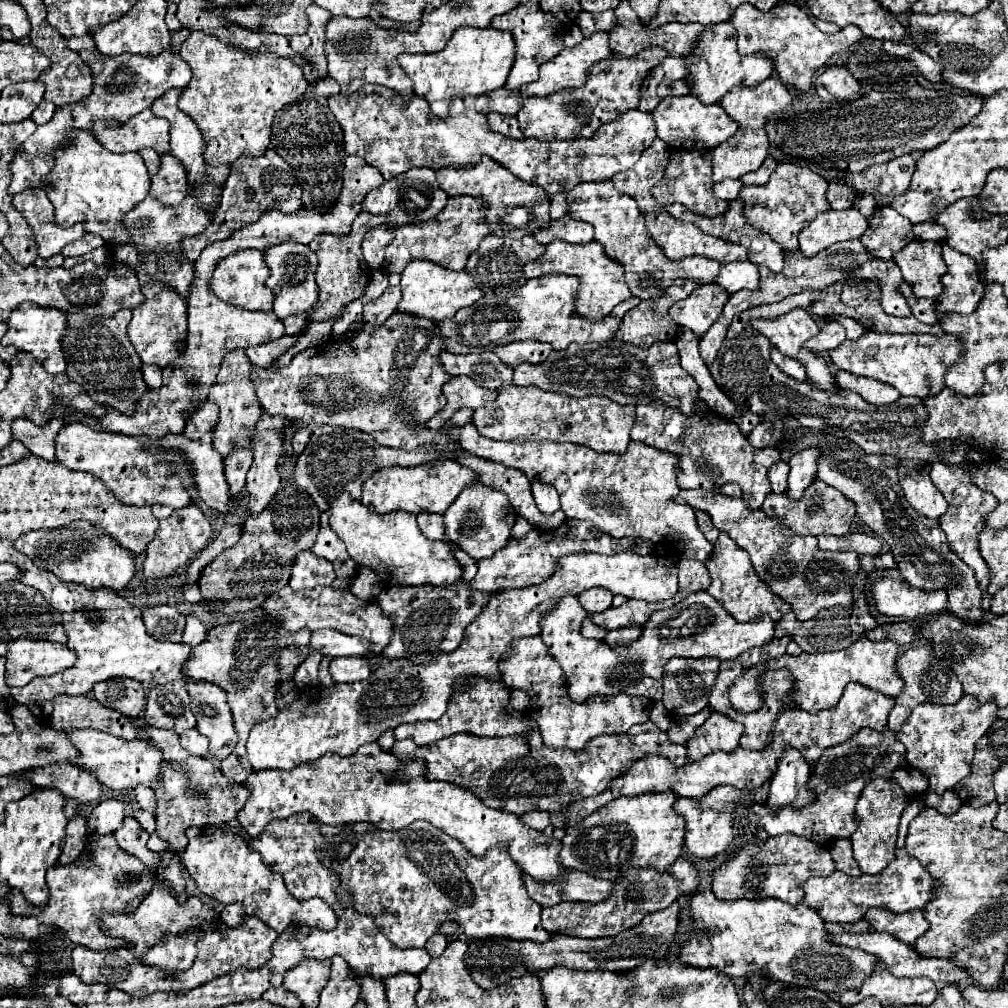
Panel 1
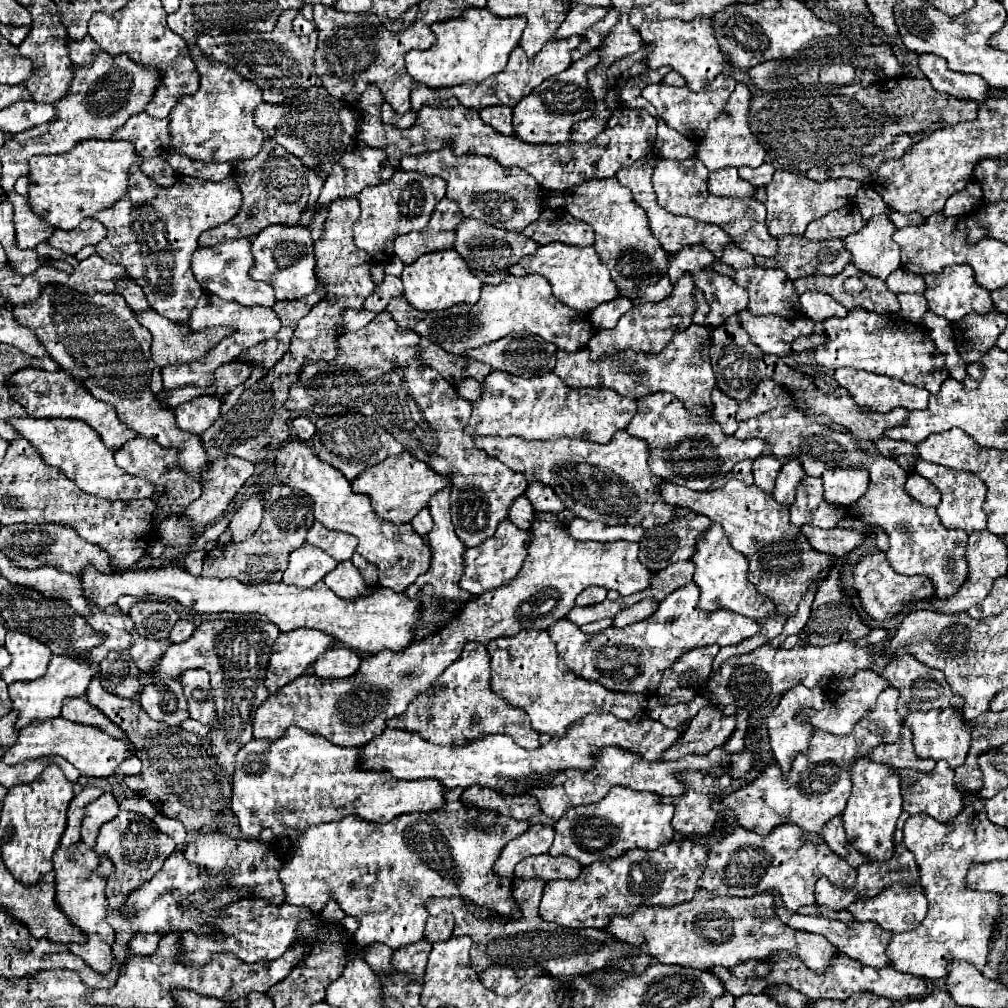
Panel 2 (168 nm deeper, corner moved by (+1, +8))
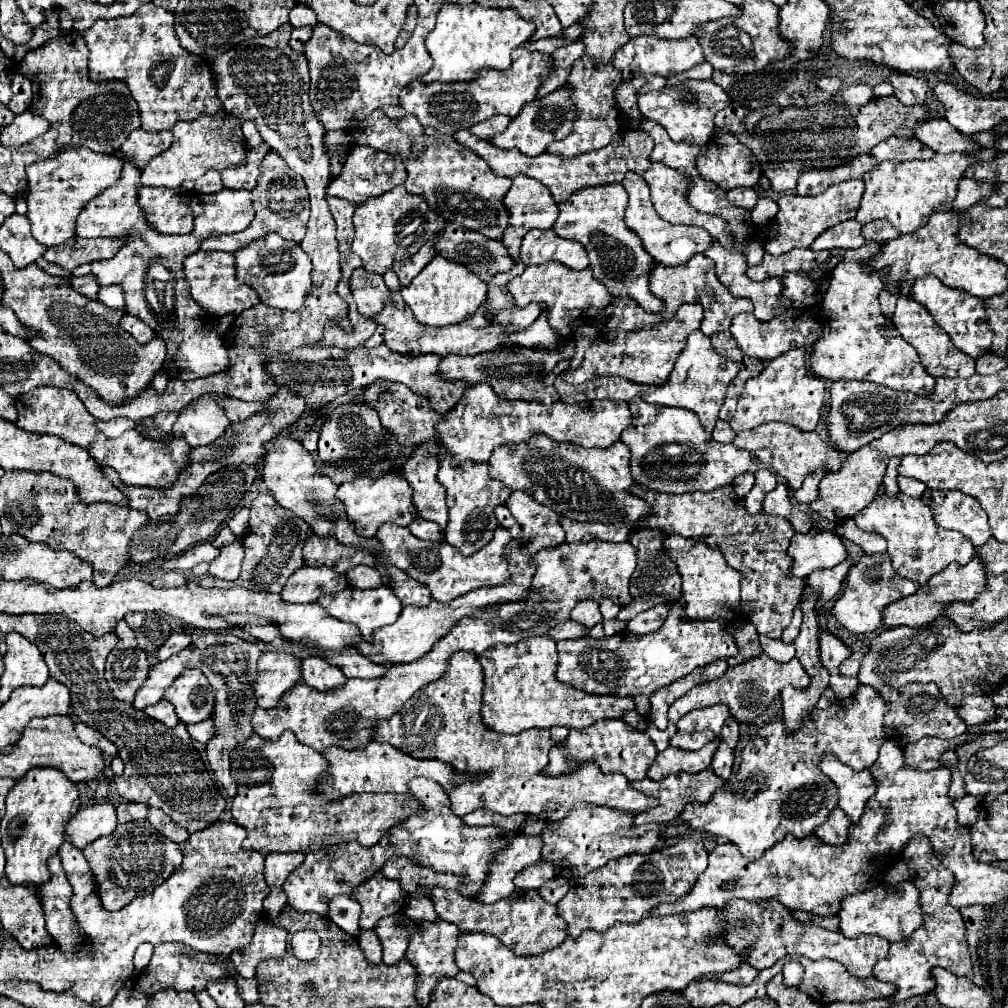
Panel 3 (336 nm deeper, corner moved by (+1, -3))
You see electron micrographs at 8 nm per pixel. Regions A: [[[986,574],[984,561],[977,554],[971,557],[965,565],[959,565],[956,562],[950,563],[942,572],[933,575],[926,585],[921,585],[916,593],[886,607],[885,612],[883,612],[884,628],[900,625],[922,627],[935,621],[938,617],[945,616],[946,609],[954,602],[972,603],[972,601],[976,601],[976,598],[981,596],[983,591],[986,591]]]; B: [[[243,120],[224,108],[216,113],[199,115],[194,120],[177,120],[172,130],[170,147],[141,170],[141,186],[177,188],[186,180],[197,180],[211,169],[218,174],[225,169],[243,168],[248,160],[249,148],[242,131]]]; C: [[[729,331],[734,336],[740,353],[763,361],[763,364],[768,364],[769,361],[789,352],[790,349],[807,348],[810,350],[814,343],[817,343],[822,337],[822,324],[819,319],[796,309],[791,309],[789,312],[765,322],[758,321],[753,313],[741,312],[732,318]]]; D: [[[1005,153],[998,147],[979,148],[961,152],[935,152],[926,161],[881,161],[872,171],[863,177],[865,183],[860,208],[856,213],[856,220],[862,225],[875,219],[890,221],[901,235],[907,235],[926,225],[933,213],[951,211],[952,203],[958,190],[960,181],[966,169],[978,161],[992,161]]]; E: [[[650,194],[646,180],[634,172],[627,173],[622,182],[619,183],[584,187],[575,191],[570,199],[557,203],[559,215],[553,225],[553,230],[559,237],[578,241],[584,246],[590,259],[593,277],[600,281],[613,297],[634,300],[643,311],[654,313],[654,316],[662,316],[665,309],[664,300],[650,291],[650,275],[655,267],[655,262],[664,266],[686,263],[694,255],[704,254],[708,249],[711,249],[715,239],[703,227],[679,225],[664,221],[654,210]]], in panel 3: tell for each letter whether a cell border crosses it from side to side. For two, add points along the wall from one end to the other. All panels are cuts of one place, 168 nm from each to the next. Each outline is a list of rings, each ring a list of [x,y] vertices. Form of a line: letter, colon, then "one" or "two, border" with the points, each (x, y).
A: one
B: one
C: one
D: one
E: two, border (621, 182), (628, 197), (623, 221), (639, 237), (643, 248), (654, 262)

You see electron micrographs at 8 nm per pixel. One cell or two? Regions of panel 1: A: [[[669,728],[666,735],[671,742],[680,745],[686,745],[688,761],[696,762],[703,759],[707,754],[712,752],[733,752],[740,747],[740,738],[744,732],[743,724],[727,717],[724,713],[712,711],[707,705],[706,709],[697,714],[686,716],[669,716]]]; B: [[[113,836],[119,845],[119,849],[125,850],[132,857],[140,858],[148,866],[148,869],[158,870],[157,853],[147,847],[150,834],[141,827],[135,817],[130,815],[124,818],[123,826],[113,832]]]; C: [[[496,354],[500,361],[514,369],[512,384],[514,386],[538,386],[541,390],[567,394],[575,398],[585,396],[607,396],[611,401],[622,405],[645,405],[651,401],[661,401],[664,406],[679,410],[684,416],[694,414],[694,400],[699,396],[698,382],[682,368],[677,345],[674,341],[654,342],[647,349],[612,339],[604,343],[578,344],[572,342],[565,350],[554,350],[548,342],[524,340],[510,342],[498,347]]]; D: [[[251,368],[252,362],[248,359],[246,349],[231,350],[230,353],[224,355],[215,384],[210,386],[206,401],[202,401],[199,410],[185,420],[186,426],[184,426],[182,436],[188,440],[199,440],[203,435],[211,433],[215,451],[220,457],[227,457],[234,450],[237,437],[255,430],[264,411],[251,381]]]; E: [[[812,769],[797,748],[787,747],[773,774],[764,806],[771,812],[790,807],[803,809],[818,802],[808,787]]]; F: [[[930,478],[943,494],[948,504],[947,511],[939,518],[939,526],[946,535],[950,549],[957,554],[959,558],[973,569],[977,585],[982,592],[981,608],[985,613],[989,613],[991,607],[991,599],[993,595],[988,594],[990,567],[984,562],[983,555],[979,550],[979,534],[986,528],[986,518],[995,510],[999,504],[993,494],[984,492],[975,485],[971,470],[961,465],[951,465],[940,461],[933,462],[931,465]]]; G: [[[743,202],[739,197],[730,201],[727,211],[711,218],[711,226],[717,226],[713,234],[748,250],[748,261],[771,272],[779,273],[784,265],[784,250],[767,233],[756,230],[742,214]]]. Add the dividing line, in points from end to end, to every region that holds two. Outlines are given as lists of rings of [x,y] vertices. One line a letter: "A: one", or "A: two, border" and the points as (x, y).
A: two, border (712, 711), (694, 732), (686, 745)
B: one
C: two, border (552, 349), (546, 358), (538, 364), (523, 362), (514, 369)
D: two, border (206, 401), (212, 402), (218, 408), (218, 421), (211, 432)
E: one
F: one
G: one

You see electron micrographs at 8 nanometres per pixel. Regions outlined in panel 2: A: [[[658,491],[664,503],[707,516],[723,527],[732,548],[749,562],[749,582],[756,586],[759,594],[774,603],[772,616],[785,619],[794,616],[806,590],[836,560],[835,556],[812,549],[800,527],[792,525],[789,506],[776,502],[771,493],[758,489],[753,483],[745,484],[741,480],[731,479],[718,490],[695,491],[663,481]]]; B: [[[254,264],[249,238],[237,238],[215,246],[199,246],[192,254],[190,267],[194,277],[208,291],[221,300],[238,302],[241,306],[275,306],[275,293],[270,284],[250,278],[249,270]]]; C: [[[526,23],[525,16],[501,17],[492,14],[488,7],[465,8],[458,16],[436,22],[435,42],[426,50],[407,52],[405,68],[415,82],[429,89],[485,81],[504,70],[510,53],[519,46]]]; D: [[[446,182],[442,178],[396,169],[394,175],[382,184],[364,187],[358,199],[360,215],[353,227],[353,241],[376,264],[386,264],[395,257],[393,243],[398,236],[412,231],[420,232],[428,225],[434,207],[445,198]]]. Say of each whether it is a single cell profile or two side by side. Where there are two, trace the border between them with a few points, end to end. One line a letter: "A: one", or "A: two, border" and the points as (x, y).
A: one
B: one
C: one
D: one

